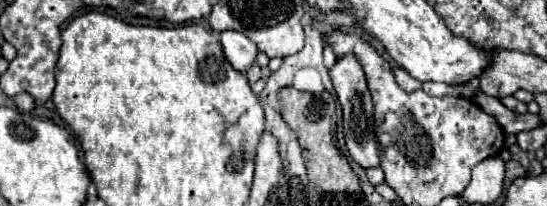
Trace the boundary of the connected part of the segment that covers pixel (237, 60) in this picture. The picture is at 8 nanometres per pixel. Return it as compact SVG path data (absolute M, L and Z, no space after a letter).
M224 30L220 34L220 42L222 42L222 50L224 50L228 62L238 72L246 72L246 68L250 68L256 62L258 46L248 36L244 36L242 32Z

